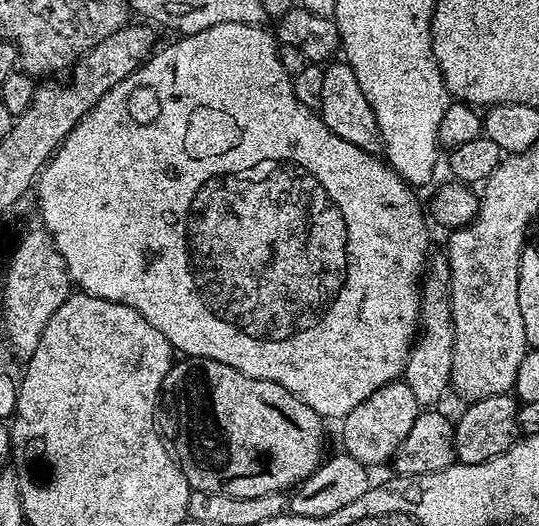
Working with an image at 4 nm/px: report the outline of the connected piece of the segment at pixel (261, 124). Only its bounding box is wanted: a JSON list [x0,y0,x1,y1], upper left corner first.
[37,23,431,419]

